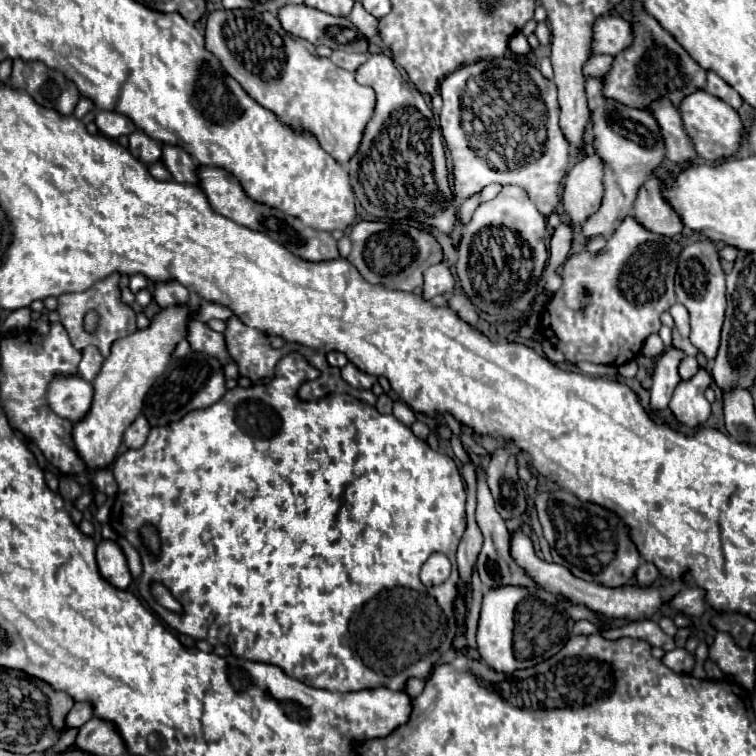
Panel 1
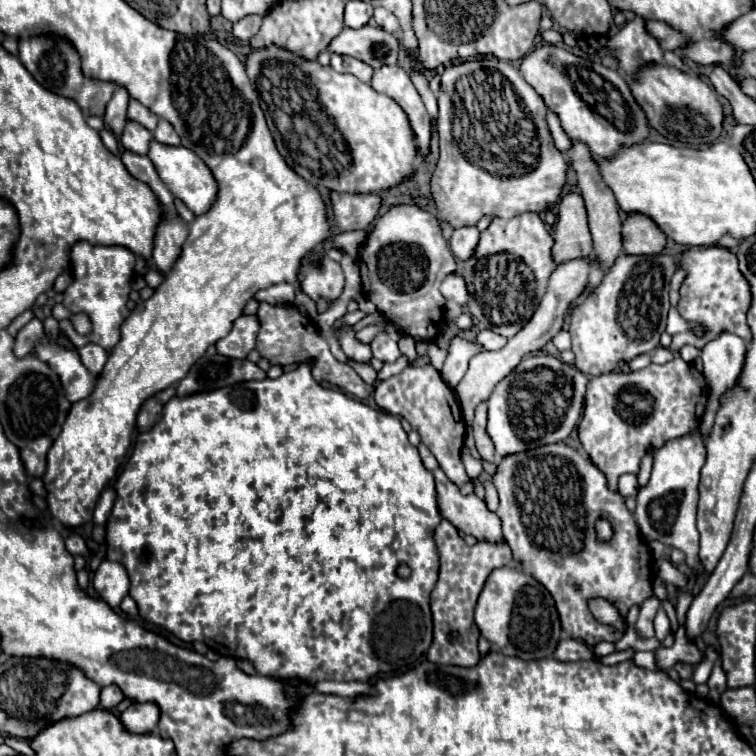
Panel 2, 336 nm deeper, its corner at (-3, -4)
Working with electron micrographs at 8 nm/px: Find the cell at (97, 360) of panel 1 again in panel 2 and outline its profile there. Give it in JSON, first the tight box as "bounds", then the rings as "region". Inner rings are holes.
{"bounds":[78,344,108,376],"region":[[[86,344],[84,348],[78,350],[78,356],[80,356],[82,364],[84,364],[94,376],[98,376],[98,374],[102,372],[102,368],[104,368],[104,364],[106,364],[106,358],[108,358],[106,350],[104,350],[102,346],[98,346],[98,344]]]}

